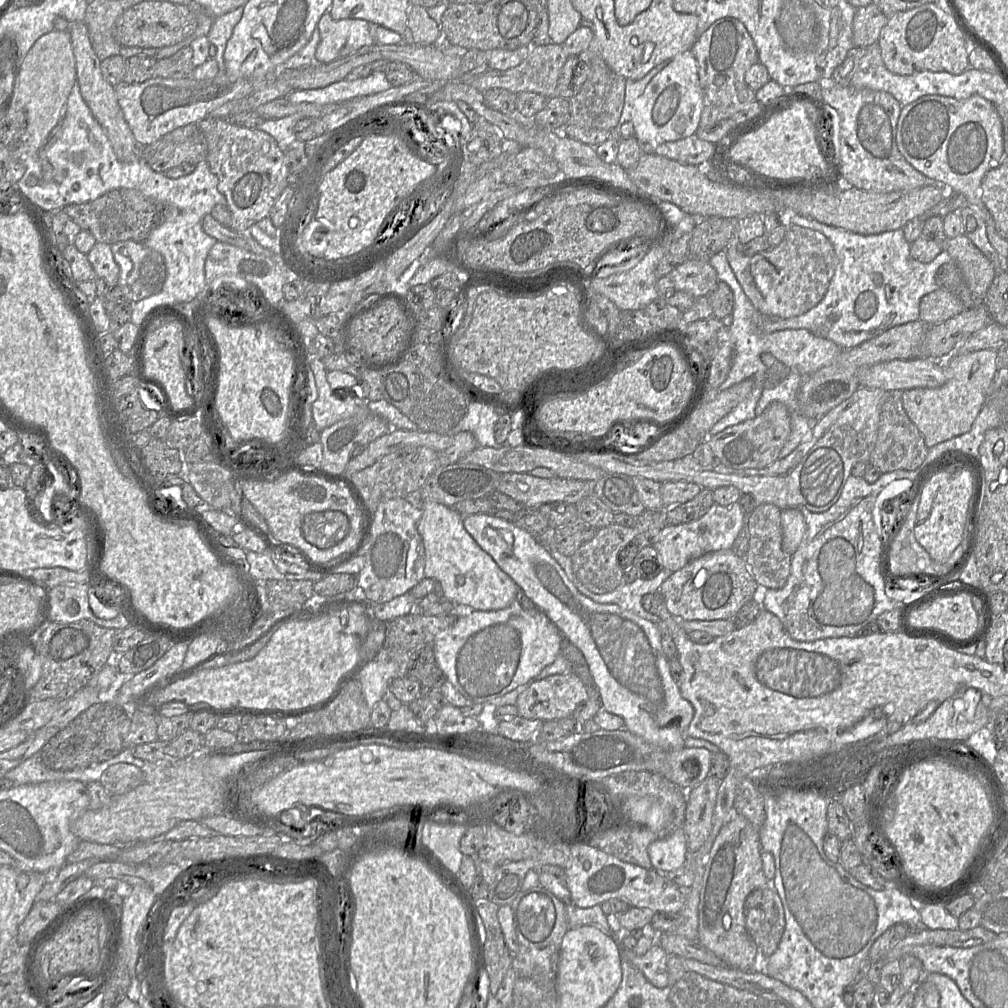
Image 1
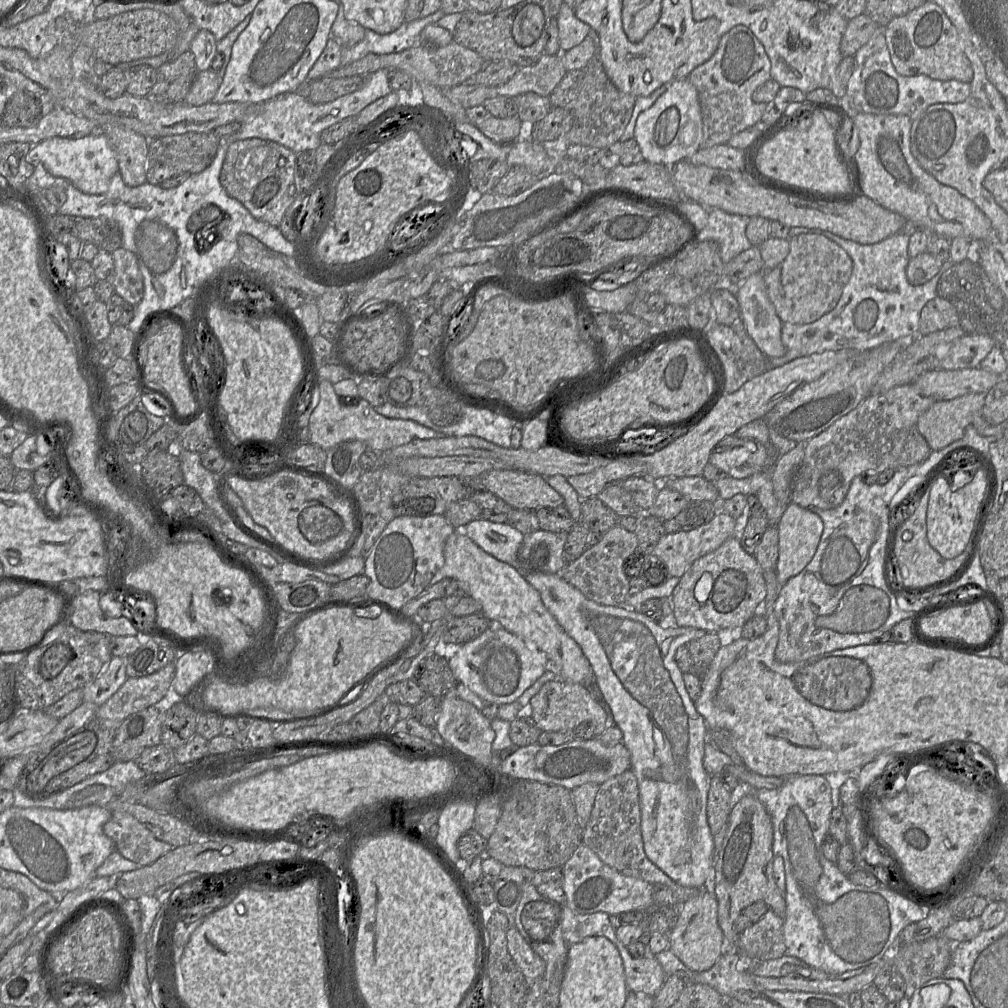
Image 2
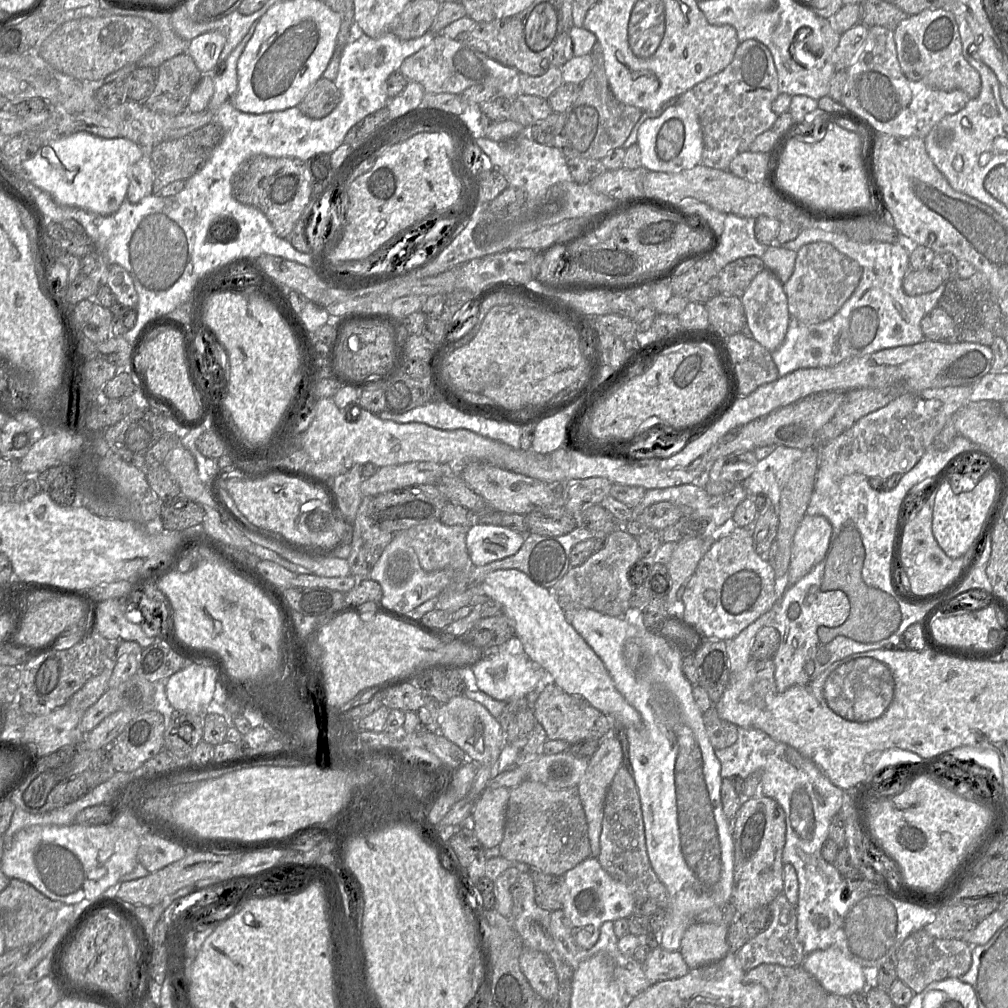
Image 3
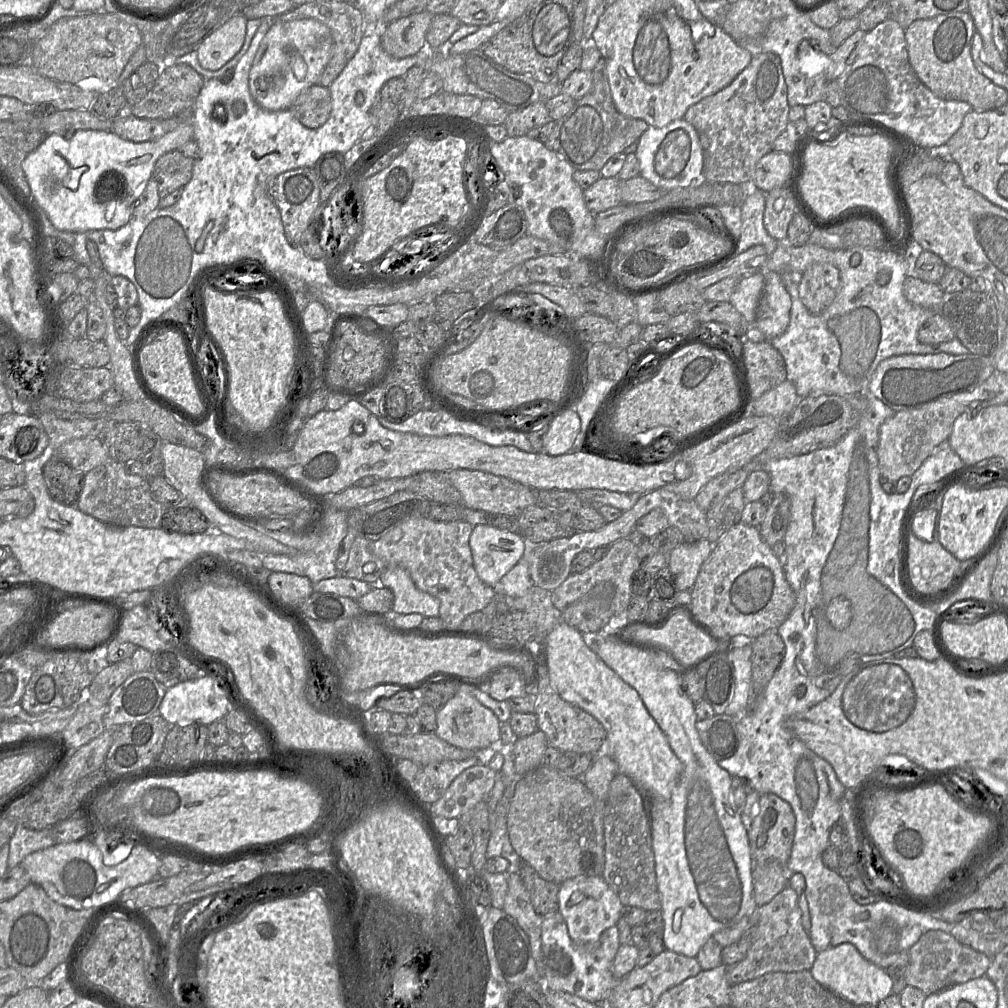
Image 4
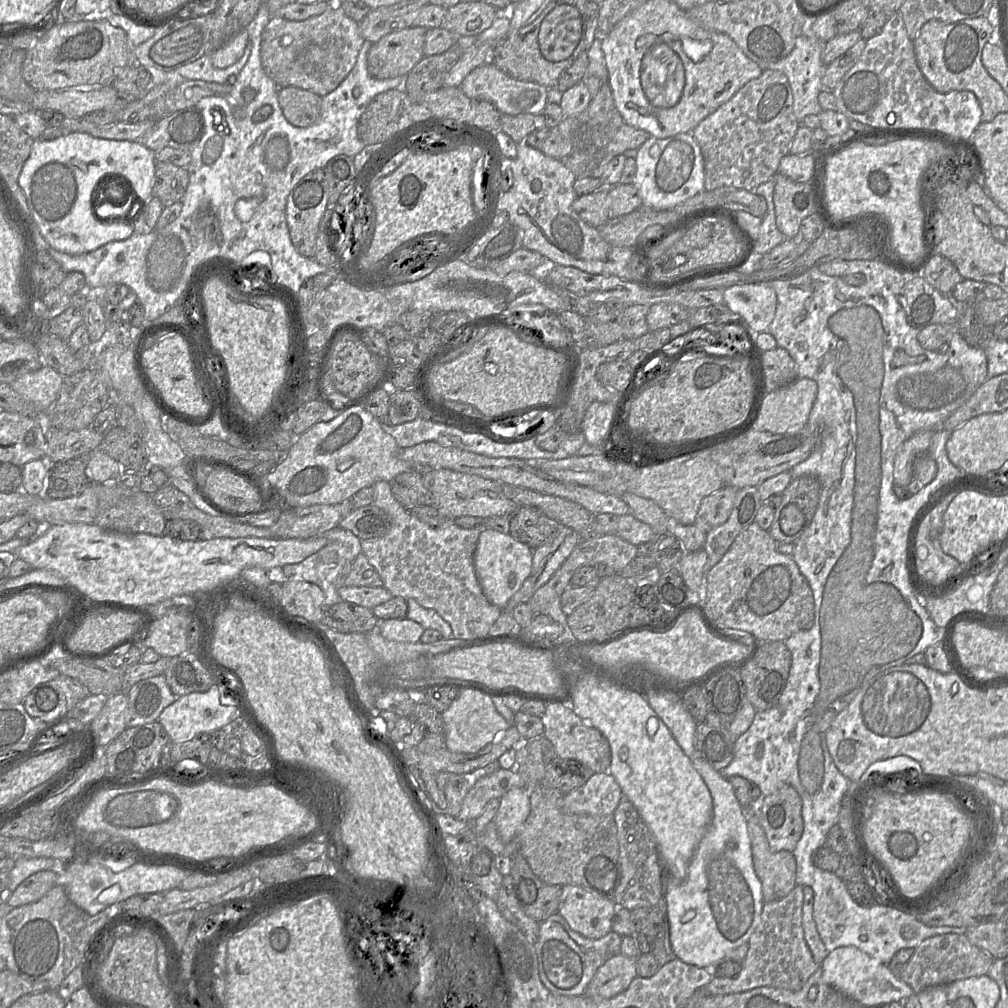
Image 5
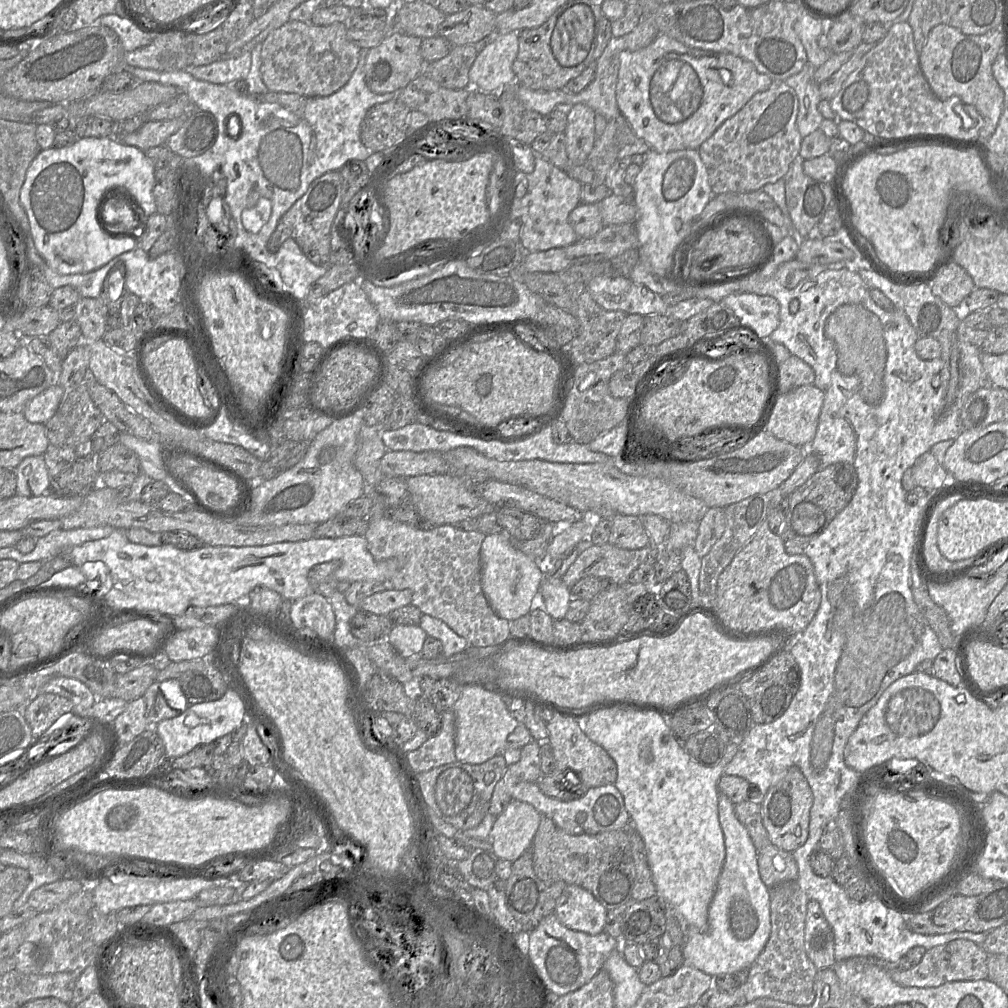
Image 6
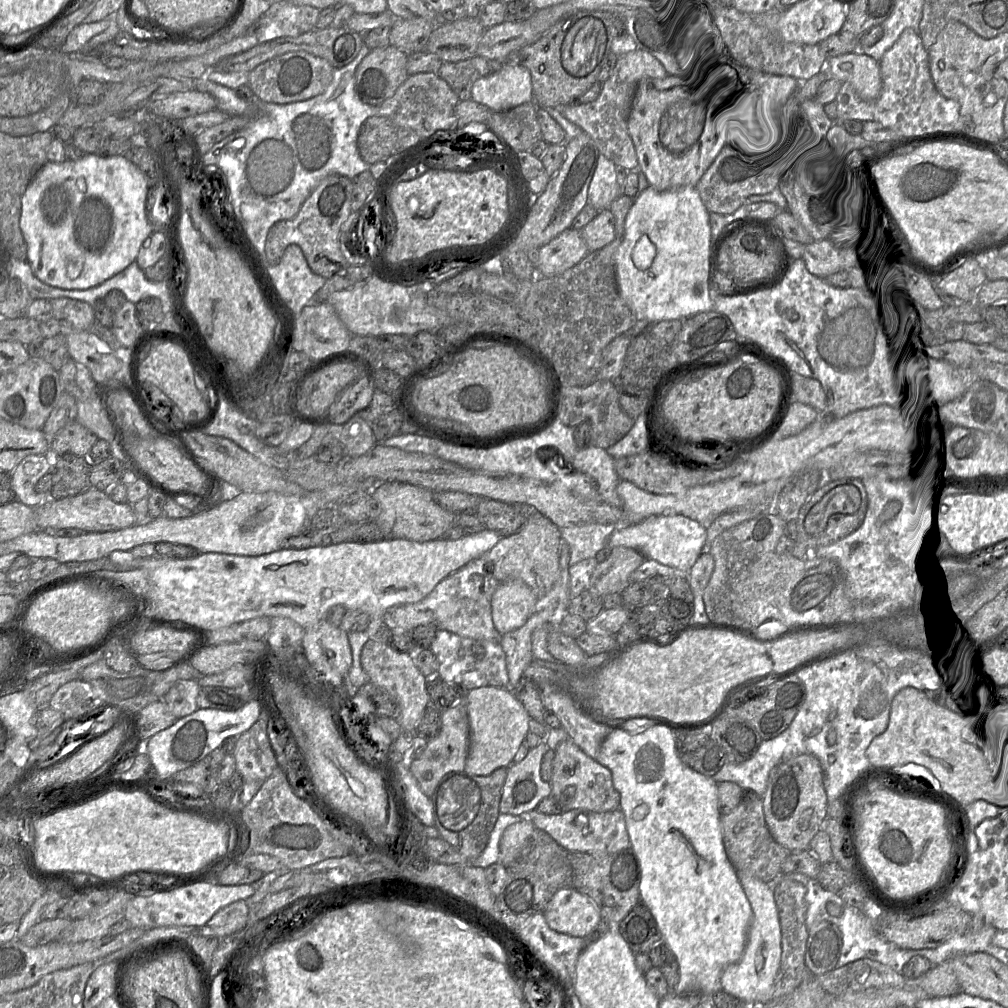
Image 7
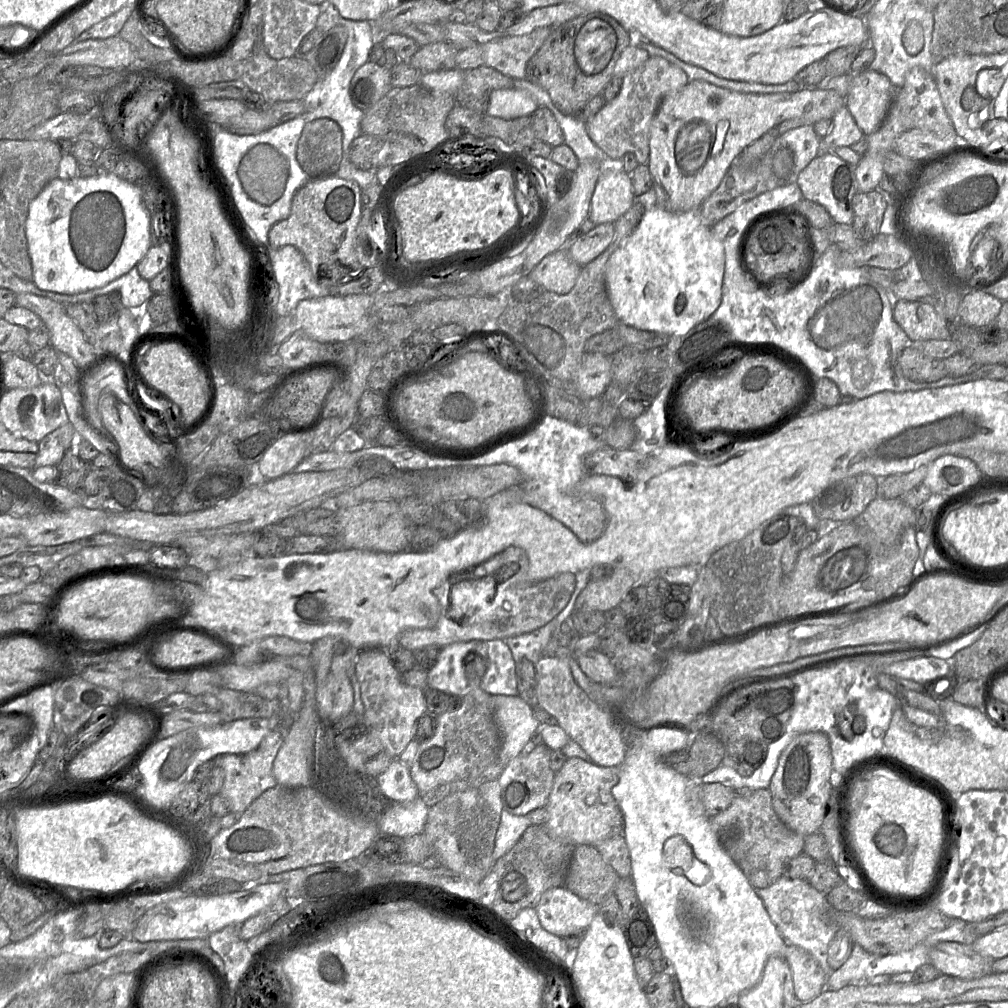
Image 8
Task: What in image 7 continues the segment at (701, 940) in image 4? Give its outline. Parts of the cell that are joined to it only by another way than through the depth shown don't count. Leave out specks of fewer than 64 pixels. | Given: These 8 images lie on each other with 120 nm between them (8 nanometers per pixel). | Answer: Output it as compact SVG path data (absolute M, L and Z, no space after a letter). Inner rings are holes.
M737 872L750 903L752 918L741 958L727 966L721 976L721 989L741 1003L762 1005L773 998L774 983L780 968L781 930L775 900L768 882Z

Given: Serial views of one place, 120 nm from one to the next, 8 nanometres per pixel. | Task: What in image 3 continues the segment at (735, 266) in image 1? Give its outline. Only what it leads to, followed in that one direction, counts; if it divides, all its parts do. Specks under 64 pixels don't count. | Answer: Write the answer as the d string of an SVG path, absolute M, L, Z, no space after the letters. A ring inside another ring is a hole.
M811 242L797 251L790 279L783 284L791 317L805 324L817 324L832 317L855 291L862 268L854 259L827 242Z

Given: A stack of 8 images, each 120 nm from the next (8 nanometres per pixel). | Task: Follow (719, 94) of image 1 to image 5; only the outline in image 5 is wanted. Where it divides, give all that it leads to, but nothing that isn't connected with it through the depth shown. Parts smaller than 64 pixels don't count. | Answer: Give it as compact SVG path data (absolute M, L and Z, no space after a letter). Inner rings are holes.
M763 70L758 78L746 83L693 130L704 157L705 189L735 187L754 191L777 174L781 159L790 153L791 143L799 127L800 122L793 112L793 93L788 78L779 70Z

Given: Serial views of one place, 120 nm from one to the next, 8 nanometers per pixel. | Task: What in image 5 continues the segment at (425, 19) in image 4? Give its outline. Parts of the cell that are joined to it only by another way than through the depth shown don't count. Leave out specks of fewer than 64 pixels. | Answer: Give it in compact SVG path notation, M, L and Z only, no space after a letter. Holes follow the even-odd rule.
M410 26L373 43L367 57L370 75L376 79L406 77L425 56L426 31L424 27Z

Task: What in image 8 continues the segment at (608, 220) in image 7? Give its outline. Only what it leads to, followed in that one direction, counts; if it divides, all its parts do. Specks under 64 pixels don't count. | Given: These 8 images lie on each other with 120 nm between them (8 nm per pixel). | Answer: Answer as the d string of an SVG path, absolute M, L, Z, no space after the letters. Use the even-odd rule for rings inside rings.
M614 223L595 225L589 232L570 240L567 251L572 260L582 267L607 249L614 238L614 232Z

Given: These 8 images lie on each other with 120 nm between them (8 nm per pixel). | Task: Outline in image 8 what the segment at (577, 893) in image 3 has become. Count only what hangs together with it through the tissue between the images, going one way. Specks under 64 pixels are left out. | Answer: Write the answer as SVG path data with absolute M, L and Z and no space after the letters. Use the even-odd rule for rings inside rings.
M564 886L543 893L535 910L543 928L562 938L582 935L597 914L596 905L581 899Z

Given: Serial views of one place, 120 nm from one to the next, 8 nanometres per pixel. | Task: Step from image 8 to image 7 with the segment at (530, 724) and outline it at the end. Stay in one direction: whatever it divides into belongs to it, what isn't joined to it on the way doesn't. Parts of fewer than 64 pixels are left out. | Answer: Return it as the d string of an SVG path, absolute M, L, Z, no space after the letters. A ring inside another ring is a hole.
M483 686L467 691L469 751L465 772L487 776L498 768L508 768L529 732L531 717L510 688Z

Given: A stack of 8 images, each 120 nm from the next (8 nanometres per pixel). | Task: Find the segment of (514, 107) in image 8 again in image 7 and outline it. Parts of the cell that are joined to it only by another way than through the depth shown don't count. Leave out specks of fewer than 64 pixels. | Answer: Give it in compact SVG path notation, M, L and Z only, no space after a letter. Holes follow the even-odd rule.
M519 53L517 61L505 61L493 73L476 80L471 99L495 112L534 101L531 75L519 62Z

